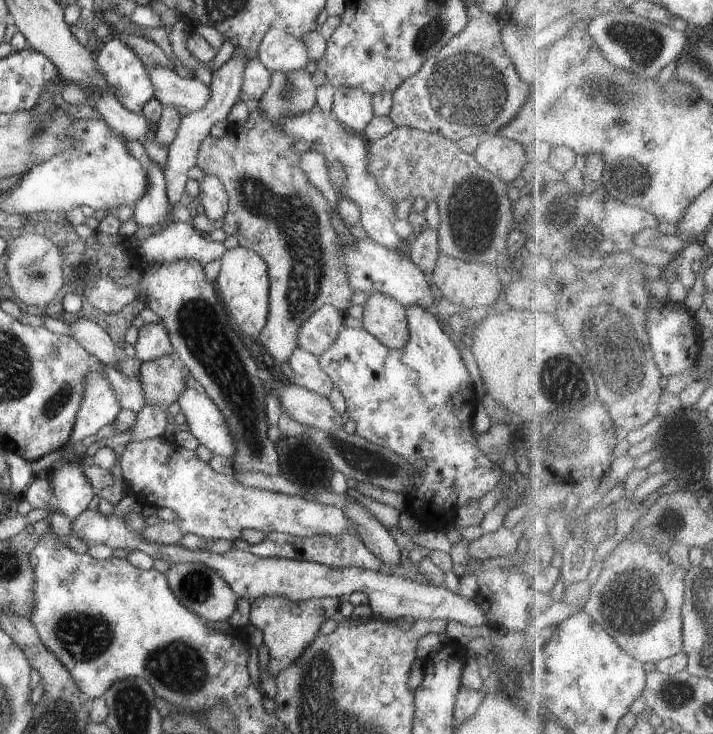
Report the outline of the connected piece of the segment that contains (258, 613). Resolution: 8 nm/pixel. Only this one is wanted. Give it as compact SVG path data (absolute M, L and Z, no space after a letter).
M260 597L251 602L249 622L263 634L263 643L269 650L269 673L274 678L286 670L320 634L320 626L338 612L341 599L308 599L294 602L282 597Z

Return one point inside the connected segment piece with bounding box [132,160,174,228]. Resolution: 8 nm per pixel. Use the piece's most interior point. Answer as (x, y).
(153, 207)

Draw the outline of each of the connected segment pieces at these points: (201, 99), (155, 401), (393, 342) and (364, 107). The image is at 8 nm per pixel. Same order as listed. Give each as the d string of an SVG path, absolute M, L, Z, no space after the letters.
M146 67L153 86L153 98L163 106L186 108L187 113L200 110L209 99L211 88L198 78L183 79L168 67Z
M164 355L154 362L145 363L141 368L138 380L142 383L145 405L159 406L168 412L170 404L177 402L178 397L185 391L188 372L177 361L175 355Z
M382 293L371 294L363 306L363 329L374 335L389 349L399 349L408 342L409 328L407 326L407 312L397 300Z
M350 87L335 89L331 114L345 127L362 134L368 122L375 117L372 95Z

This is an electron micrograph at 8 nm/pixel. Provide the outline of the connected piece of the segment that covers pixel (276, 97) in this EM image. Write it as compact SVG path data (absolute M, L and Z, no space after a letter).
M300 69L297 71L290 71L287 73L274 71L271 74L271 83L268 90L264 92L262 98L259 99L259 105L249 108L249 116L246 122L236 124L236 128L232 128L230 132L226 133L221 138L212 137L208 135L199 146L197 164L200 170L206 174L206 176L219 178L224 185L225 191L228 193L229 201L227 204L227 213L224 217L224 224L221 229L227 234L227 236L236 236L238 238L238 244L240 247L246 250L259 254L268 267L269 276L269 313L267 316L266 324L259 334L258 340L260 344L266 348L267 352L271 354L275 362L278 364L284 364L289 362L289 356L299 348L297 344L297 336L301 325L310 318L313 312L316 312L321 306L332 305L339 308L340 311L347 312L348 308L352 306L351 296L353 295L352 287L348 284L347 272L345 266L341 261L341 255L339 254L339 248L341 247L340 238L336 234L334 227L330 223L331 213L330 204L326 201L326 198L322 195L322 192L312 185L312 182L308 179L304 170L300 167L301 155L294 149L294 144L297 140L289 136L288 133L283 131L283 128L279 125L280 117L288 117L289 115L299 115L302 113L308 113L314 105L316 105L316 86L312 82L312 75L306 71L306 69Z

